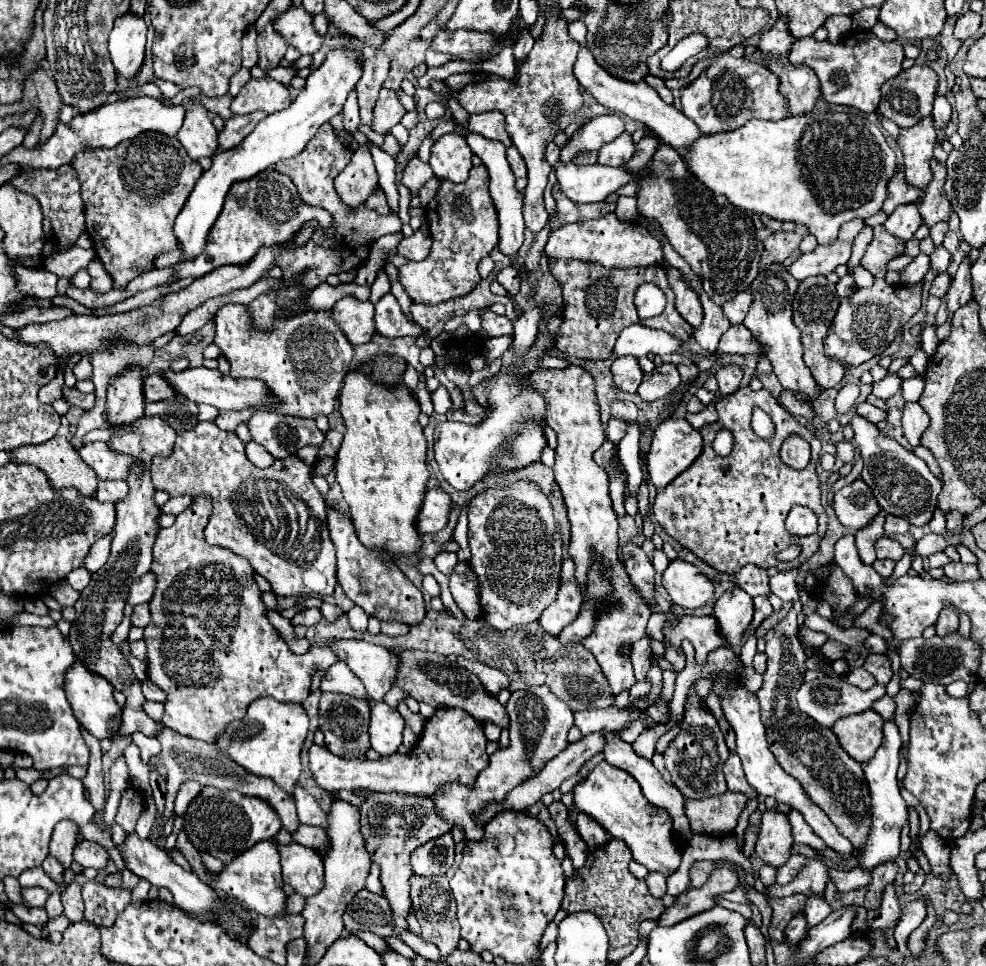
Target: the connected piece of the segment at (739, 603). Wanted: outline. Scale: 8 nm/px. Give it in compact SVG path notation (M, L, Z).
M733 587L715 601L715 617L727 643L733 647L741 645L741 635L753 619L753 599L739 587Z

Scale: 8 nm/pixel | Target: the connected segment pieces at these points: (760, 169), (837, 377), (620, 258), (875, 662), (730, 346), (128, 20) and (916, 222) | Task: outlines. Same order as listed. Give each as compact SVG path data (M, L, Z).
M809 113L779 121L747 121L741 129L701 135L691 149L681 153L687 169L715 195L725 195L735 207L779 221L803 223L821 245L837 239L839 227L851 219L867 219L881 211L887 197L887 183L897 171L895 153L881 129L861 115L851 113Z
M825 275L809 277L799 283L799 289L793 299L793 321L801 331L803 361L809 367L809 371L813 373L813 379L817 381L817 385L821 385L821 387L837 387L845 375L845 367L839 361L825 357L825 349L823 349L823 339L837 313L837 307L839 307L839 297L837 297L835 285L829 283Z
M607 213L601 219L581 221L565 225L551 233L545 245L547 259L579 259L579 261L597 261L607 269L629 269L645 265L661 265L663 251L659 241L637 221L619 221L615 213Z
M869 655L865 659L865 665L863 665L875 679L877 683L881 685L887 685L893 677L893 669L891 669L891 659L887 655Z
M741 323L741 325L731 325L723 333L717 353L721 353L721 355L725 355L725 353L739 353L739 355L759 353L761 355L761 345L753 339L749 329L745 329L745 325Z
M127 13L115 21L109 35L109 55L119 77L135 79L139 75L145 59L145 35L145 21L133 13Z
M899 205L885 221L885 227L891 235L903 239L903 241L909 241L917 227L923 223L919 211L917 211L917 205Z

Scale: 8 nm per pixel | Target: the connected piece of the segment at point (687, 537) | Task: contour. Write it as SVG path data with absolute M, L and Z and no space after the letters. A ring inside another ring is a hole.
M741 387L729 397L719 397L715 401L715 409L719 421L701 427L701 455L687 471L683 471L673 483L669 483L663 491L657 493L653 503L653 515L657 523L683 547L687 547L705 563L727 575L735 575L741 567L749 563L761 569L777 567L779 571L799 567L819 549L819 543L827 531L827 513L821 505L821 487L815 471L821 441L807 427L803 427L787 409L783 409L767 389L753 391L751 387ZM755 407L767 411L773 419L775 435L771 439L761 439L751 429L751 415ZM721 429L731 429L733 433L733 449L727 457L719 457L713 451L713 439ZM791 435L807 437L811 445L811 461L803 471L791 469L779 457L783 441ZM793 505L809 507L817 515L819 533L797 537L785 529L785 519ZM793 543L803 545L801 557L791 563L779 561L777 553Z

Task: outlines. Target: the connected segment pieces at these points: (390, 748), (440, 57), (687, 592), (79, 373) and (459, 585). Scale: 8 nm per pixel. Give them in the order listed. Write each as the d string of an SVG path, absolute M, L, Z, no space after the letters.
M387 703L371 705L371 719L369 719L369 739L371 747L379 755L391 755L401 745L401 731L403 731L403 717L395 707Z
M431 48L426 52L426 64L428 67L439 67L451 60L453 60L452 56L436 52Z
M675 559L663 573L663 585L673 603L685 609L703 607L713 599L713 583L687 561Z
M83 356L81 361L72 368L72 371L77 380L91 380L92 365L90 359L87 356Z
M457 563L455 569L449 575L449 589L453 593L453 599L457 607L465 613L467 619L479 619L483 609L479 603L479 581L471 569L471 565Z

